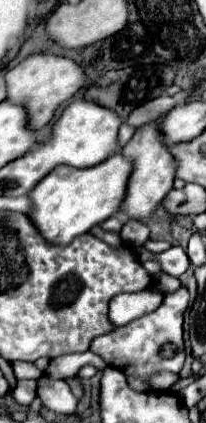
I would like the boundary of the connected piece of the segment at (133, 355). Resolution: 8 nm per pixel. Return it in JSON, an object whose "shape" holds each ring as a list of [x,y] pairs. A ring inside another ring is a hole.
{"shape":[[[179,287],[175,293],[165,293],[163,303],[155,313],[149,313],[145,317],[139,317],[131,321],[125,327],[113,329],[105,335],[99,335],[91,341],[91,351],[97,353],[107,365],[113,365],[121,369],[125,375],[137,375],[143,381],[149,381],[149,377],[155,371],[173,371],[179,373],[185,361],[185,351],[179,351],[179,341],[183,341],[183,313],[189,303],[189,291],[187,287]],[[165,345],[175,347],[173,357],[163,357],[161,351]]]}

